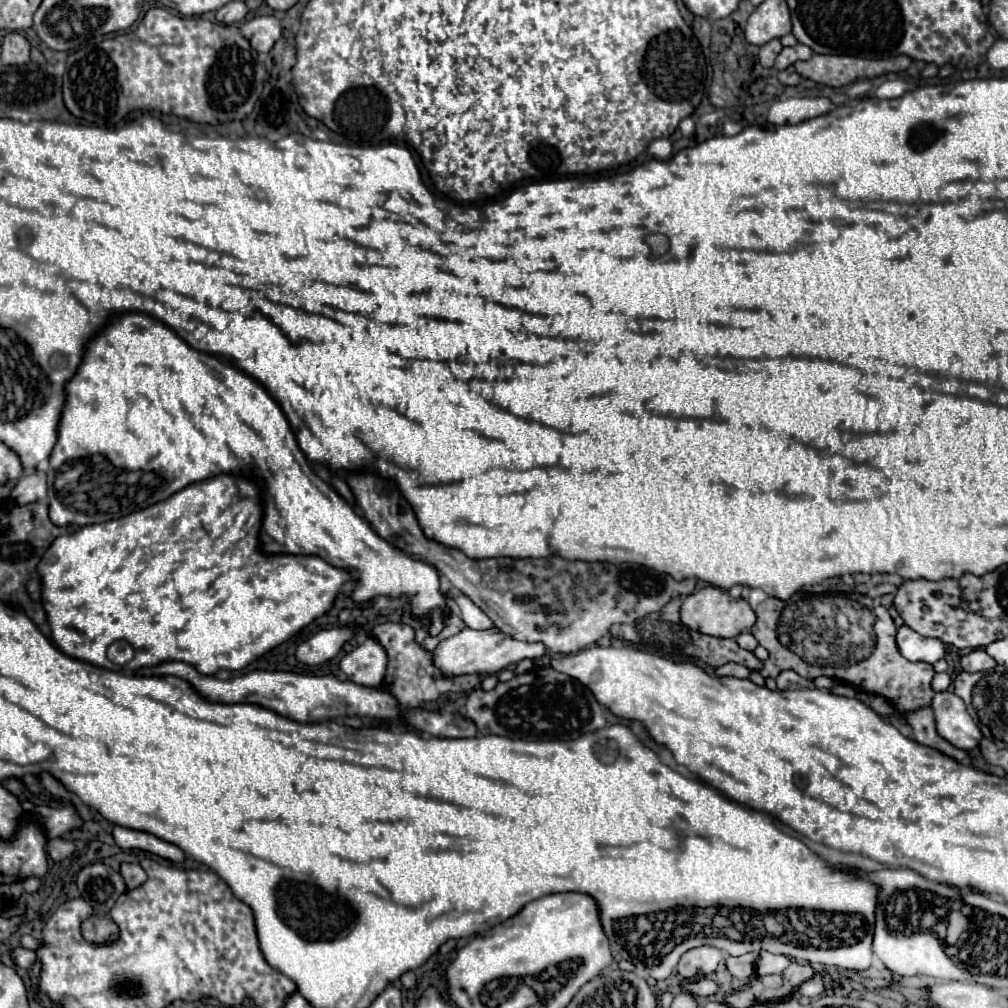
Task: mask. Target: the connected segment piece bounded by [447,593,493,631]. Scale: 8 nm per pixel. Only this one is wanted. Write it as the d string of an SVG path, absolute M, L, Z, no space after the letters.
M447 593L447 597L457 605L459 613L461 613L461 619L467 627L471 629L477 629L477 631L483 631L483 629L491 629L493 627L493 621L467 597L457 597L453 593Z

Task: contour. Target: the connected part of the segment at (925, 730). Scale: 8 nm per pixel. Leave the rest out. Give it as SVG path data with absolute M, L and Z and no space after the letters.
M925 707L925 709L919 709L919 711L913 711L913 713L907 713L905 715L907 723L913 727L913 737L917 743L921 745L927 745L931 749L937 749L945 755L949 755L951 759L955 761L963 761L963 759L969 759L969 753L967 751L961 751L957 747L953 747L951 743L947 743L935 729L935 717L933 717L933 711L931 707Z

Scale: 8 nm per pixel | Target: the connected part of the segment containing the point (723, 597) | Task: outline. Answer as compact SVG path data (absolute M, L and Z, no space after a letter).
M709 585L709 587L703 587L703 589L691 593L683 601L683 605L681 605L681 623L687 625L693 631L699 631L699 633L705 633L705 635L735 639L745 629L753 627L755 613L753 613L753 609L749 607L749 603L745 599L733 599L727 591Z

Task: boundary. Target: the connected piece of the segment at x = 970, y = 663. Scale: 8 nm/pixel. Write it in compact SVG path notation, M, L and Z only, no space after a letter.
M975 649L961 657L963 671L991 671L995 665L995 659L991 659L983 649Z

